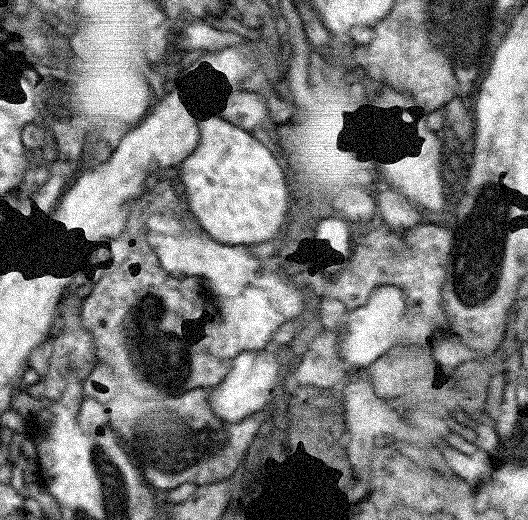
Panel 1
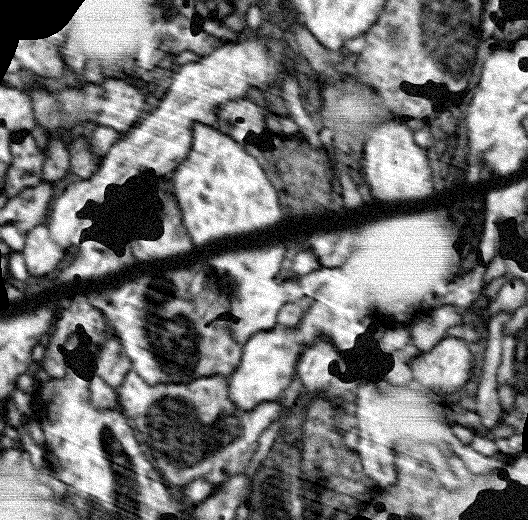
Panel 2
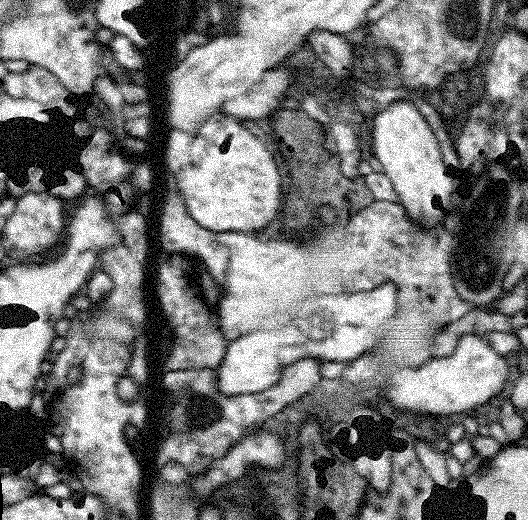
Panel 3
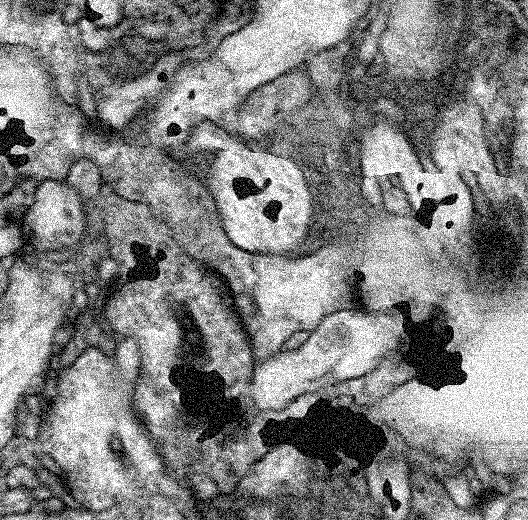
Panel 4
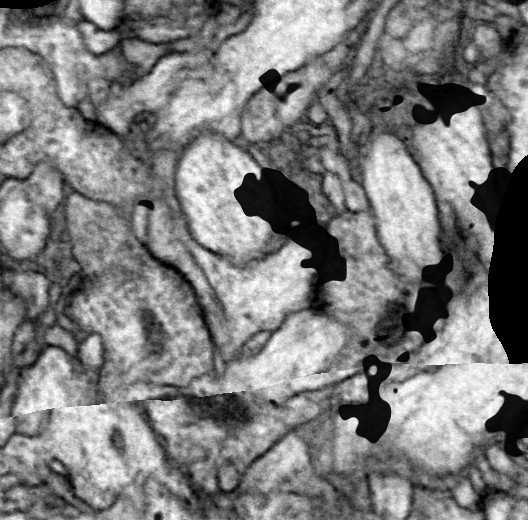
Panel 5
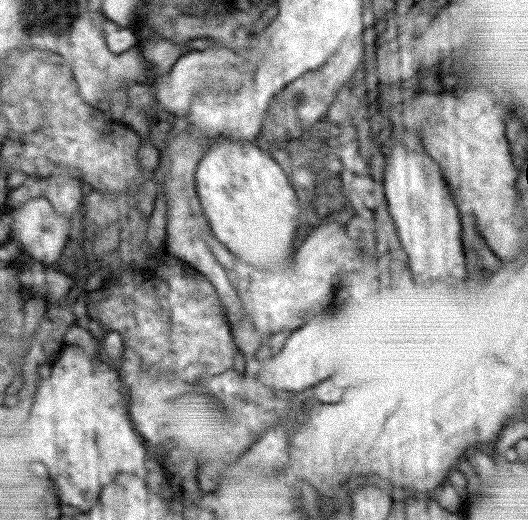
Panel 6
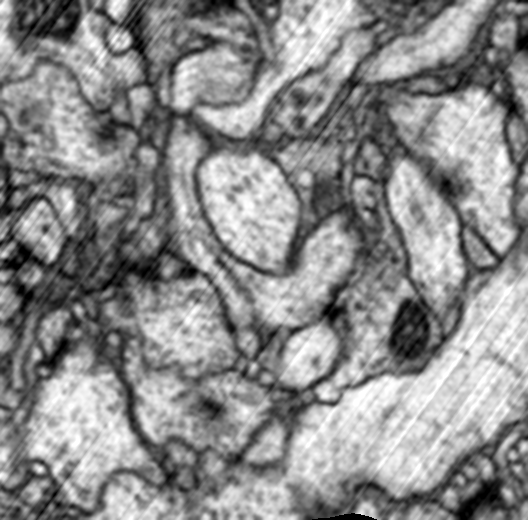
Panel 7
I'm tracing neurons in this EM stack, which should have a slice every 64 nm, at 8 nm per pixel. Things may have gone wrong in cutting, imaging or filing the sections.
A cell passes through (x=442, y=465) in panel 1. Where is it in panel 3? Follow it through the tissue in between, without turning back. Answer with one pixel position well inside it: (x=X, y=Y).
(x=455, y=468)

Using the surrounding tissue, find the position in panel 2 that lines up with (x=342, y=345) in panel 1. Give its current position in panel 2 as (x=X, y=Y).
(x=350, y=328)

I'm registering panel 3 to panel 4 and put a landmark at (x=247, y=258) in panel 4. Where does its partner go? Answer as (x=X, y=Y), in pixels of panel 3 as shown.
(x=215, y=239)

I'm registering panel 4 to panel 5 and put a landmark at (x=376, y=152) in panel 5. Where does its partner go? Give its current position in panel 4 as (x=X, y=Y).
(x=378, y=149)

